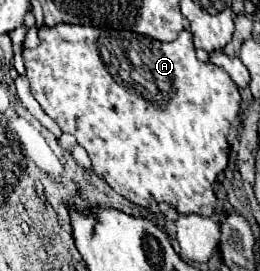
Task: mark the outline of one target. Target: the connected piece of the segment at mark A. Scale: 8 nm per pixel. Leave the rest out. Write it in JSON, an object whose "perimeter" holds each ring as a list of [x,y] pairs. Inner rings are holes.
{"perimeter":[[[57,24],[57,26],[41,26],[39,28],[39,46],[29,50],[23,50],[23,60],[25,60],[25,68],[27,68],[27,78],[31,84],[31,92],[35,96],[35,100],[41,104],[43,112],[47,116],[51,116],[57,126],[67,132],[73,134],[77,144],[83,146],[91,158],[93,164],[93,172],[103,178],[117,194],[125,196],[129,202],[139,204],[139,206],[153,206],[153,204],[161,204],[167,202],[169,206],[173,206],[179,214],[199,214],[199,216],[209,216],[215,208],[215,180],[217,174],[225,170],[227,166],[227,156],[229,156],[229,142],[227,142],[227,134],[231,128],[231,122],[235,122],[235,118],[239,116],[239,104],[241,104],[241,96],[239,96],[239,88],[237,84],[229,78],[229,74],[225,74],[225,70],[221,70],[219,66],[211,64],[211,62],[201,62],[195,56],[195,46],[193,46],[193,36],[191,32],[183,30],[177,40],[173,42],[159,42],[153,40],[149,36],[141,36],[141,34],[129,34],[129,32],[117,32],[117,30],[105,30],[99,26],[81,26],[81,24]]]}

